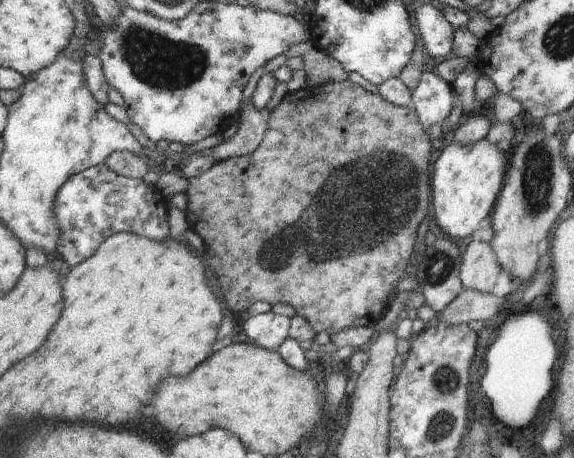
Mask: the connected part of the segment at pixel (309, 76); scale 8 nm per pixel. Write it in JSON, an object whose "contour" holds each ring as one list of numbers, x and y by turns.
{"contour":[[307,41,301,44,293,44,287,48,287,52,284,53,287,59,299,57,303,60,303,70,306,73,307,87,316,86,317,80,321,82,344,82,349,78,347,73,341,64,334,60,331,56,328,56,324,51,321,51,313,42]]}

